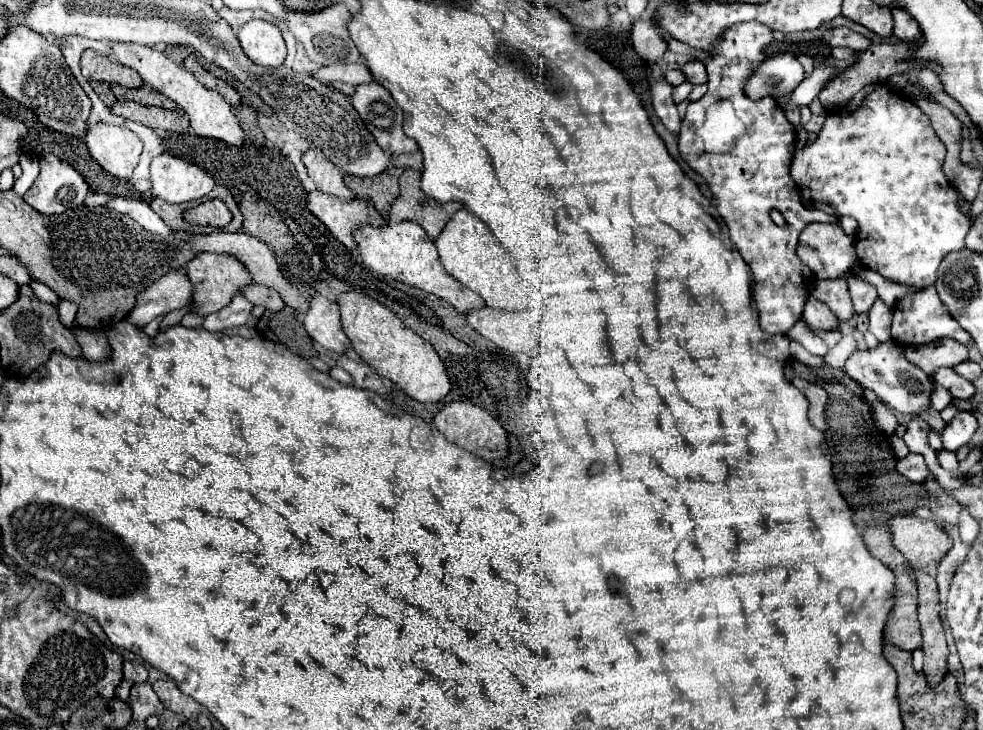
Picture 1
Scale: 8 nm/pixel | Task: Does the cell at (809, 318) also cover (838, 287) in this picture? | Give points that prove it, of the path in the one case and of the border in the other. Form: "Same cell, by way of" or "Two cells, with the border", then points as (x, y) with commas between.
Two cells, with the border (811, 296), (814, 296), (816, 299), (822, 301), (822, 303), (828, 305), (830, 311), (832, 311), (832, 313), (839, 319), (839, 322)

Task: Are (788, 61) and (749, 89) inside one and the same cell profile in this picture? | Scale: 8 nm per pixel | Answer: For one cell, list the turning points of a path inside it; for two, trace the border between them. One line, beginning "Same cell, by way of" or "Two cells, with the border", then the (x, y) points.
Same cell, by way of (753, 85)

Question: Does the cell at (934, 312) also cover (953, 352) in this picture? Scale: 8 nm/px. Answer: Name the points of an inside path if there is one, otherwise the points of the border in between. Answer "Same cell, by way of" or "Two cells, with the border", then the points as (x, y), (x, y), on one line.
Two cells, with the border (903, 348), (932, 344), (933, 342), (944, 340), (947, 338), (952, 338), (953, 340), (966, 343)

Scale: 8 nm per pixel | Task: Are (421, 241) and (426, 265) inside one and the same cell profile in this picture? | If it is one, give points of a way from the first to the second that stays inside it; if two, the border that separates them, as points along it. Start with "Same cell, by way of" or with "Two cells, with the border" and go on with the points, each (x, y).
Same cell, by way of (424, 253)

